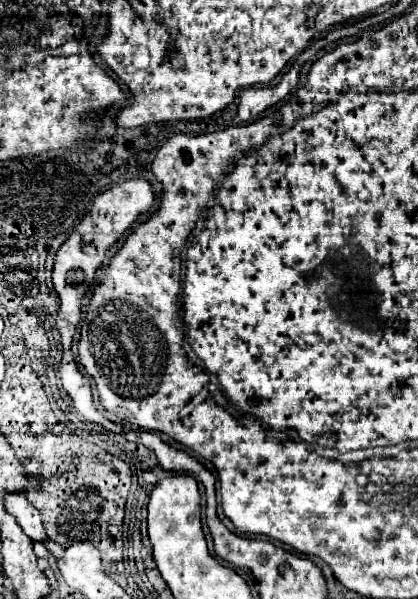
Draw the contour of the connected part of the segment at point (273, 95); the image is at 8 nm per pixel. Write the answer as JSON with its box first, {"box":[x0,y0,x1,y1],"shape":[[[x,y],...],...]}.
{"box":[238,73,298,121],"shape":[[[290,73],[290,85],[286,83],[278,83],[274,87],[262,87],[262,89],[244,89],[240,93],[240,101],[238,101],[238,117],[242,121],[256,121],[260,119],[260,115],[274,107],[276,103],[280,103],[282,99],[286,99],[292,89],[298,83],[298,75]]]}

